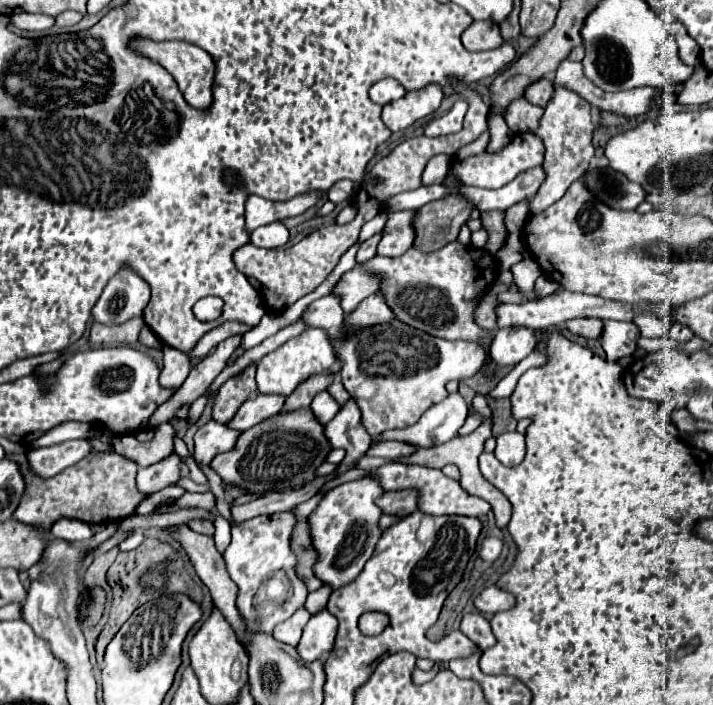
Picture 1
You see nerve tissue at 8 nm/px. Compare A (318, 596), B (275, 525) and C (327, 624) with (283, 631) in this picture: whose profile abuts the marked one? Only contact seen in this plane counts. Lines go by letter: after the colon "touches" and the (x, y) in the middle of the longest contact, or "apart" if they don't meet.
A: touches (307, 611)
B: touches (287, 619)
C: touches (301, 632)

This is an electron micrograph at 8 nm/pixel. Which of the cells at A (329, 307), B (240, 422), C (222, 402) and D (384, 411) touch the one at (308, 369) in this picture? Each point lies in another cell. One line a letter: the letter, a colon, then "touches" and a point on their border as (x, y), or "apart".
A: touches (319, 328)
B: touches (273, 393)
C: touches (255, 378)
D: touches (332, 346)

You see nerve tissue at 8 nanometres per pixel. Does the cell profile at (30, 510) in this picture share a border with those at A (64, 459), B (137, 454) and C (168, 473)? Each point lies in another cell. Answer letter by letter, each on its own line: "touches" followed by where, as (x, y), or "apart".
A: touches (53, 475)
B: touches (125, 457)
C: touches (135, 483)

